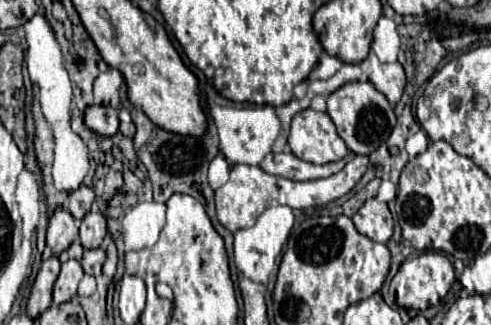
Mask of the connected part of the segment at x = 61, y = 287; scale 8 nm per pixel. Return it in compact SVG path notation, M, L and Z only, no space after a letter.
M78 260L62 262L60 276L54 284L54 302L62 304L62 302L70 300L72 296L76 296L76 290L78 290L78 284L80 284L82 276L84 276L84 270L82 270Z

